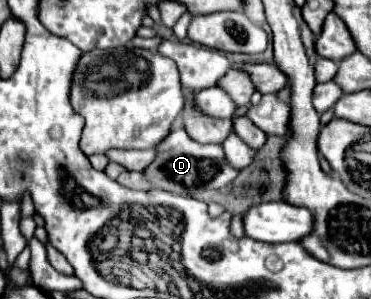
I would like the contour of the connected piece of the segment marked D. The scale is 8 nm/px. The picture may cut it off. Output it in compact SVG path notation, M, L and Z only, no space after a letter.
M177 128L157 146L157 158L145 170L145 174L155 188L169 190L175 194L193 194L203 188L213 190L231 184L237 178L239 170L227 162L221 144L199 144L189 138L183 128Z

